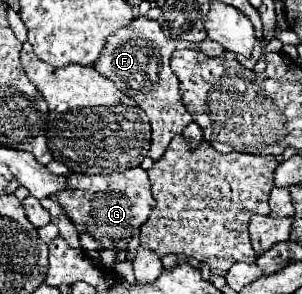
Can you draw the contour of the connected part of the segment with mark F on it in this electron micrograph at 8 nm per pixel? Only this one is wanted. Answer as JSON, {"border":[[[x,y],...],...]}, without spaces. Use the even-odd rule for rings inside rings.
{"border":[[[139,16],[135,18],[129,26],[113,32],[107,40],[105,40],[105,46],[101,50],[101,56],[97,58],[97,62],[93,64],[93,68],[107,76],[109,80],[115,82],[115,86],[119,90],[125,90],[125,92],[131,92],[131,86],[133,86],[133,92],[137,90],[139,92],[139,86],[143,86],[143,92],[147,90],[159,90],[159,98],[153,98],[153,96],[147,96],[147,98],[139,98],[139,104],[141,108],[145,110],[145,114],[149,116],[149,124],[151,124],[151,130],[153,130],[153,138],[151,138],[151,150],[149,150],[149,156],[153,160],[159,160],[163,154],[165,154],[165,148],[169,146],[171,138],[181,134],[185,130],[185,126],[191,122],[191,114],[185,110],[183,102],[181,102],[181,94],[179,94],[179,80],[177,76],[173,74],[171,66],[169,66],[169,60],[171,60],[171,54],[177,50],[177,48],[189,48],[189,50],[199,50],[207,56],[221,56],[221,52],[225,52],[221,48],[221,44],[205,38],[203,42],[199,44],[193,44],[193,42],[181,42],[181,40],[171,40],[167,38],[159,24],[147,16]]]}

